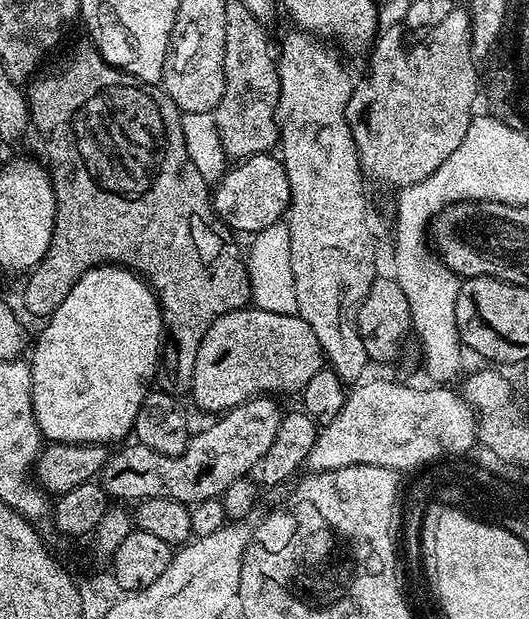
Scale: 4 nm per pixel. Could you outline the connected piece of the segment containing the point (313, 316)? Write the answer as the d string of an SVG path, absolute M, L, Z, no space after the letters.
M289 29L281 39L281 52L275 55L277 76L281 82L277 102L279 158L289 178L287 222L291 237L291 273L295 277L296 314L307 321L315 337L319 337L325 362L336 375L342 381L357 381L362 378L361 370L371 363L367 349L363 349L363 337L359 337L357 310L371 285L379 278L377 243L369 228L369 203L365 200L367 179L345 116L355 83L349 80L344 65L324 46L328 47L300 29Z

